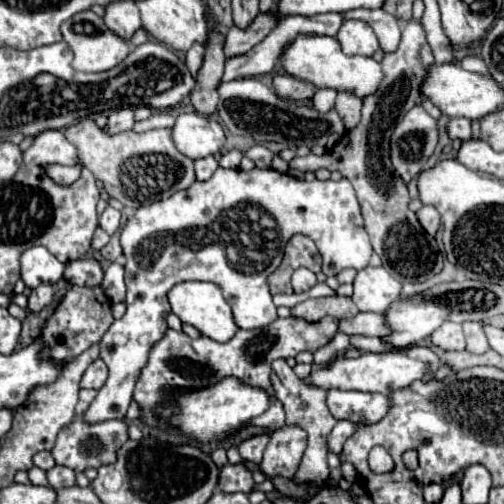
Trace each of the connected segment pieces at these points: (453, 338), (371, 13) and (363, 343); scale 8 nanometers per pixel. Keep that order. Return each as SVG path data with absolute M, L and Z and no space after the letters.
M443 322L433 334L431 342L443 350L465 350L465 336L461 330L461 324L455 322Z
M365 8L349 10L343 14L343 18L347 18L347 20L357 18L357 20L367 22L375 30L379 46L383 52L395 52L397 50L399 40L401 40L401 24L397 22L397 18L393 14L385 12L383 8L379 8L379 10L365 10Z
M349 336L349 342L359 352L393 352L393 346L383 338L369 338L369 336Z

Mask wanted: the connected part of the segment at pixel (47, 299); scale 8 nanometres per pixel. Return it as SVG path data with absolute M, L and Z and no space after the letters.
M41 284L37 286L31 296L29 296L29 304L27 304L27 312L39 312L41 308L45 308L47 304L51 304L53 300L53 286L51 284Z

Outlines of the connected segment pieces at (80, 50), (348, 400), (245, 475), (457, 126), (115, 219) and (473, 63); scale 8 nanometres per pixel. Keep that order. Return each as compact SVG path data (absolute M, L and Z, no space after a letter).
M83 10L83 12L75 14L73 18L69 18L61 26L61 32L63 32L63 40L71 46L73 54L75 54L73 66L75 66L75 70L81 70L81 72L105 72L105 70L111 70L117 64L121 64L131 52L131 46L123 38L117 38L117 34L113 34L113 30L109 30L105 26L103 18L99 18L91 10Z
M329 390L327 406L335 420L349 420L353 424L377 424L389 412L391 400L383 394Z
M225 464L219 474L219 488L223 492L249 494L255 488L255 480L245 464Z
M451 118L447 122L447 136L451 140L469 140L471 138L471 122L467 118Z
M107 206L105 212L99 216L99 226L107 232L107 234L113 234L117 228L119 228L119 220L121 220L121 212Z
M469 56L469 58L463 58L459 64L461 64L465 70L471 70L471 72L475 72L475 74L489 74L487 64L483 62L481 56Z

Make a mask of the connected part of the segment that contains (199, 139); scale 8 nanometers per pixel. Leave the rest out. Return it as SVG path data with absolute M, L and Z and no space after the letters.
M199 112L179 114L171 128L175 148L191 160L217 154L225 144L223 126Z

